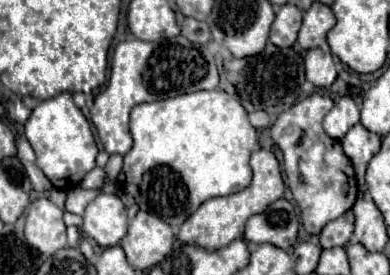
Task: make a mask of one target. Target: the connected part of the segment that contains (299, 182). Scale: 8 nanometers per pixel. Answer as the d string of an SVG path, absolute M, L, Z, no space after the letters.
M312 94L302 102L294 104L292 108L284 110L270 128L274 144L284 154L284 172L288 178L288 188L294 200L300 204L302 226L308 234L320 234L320 230L328 222L348 212L358 196L352 162L346 158L344 150L340 148L340 142L330 138L322 128L322 120L332 110L332 104L334 102L328 96Z

